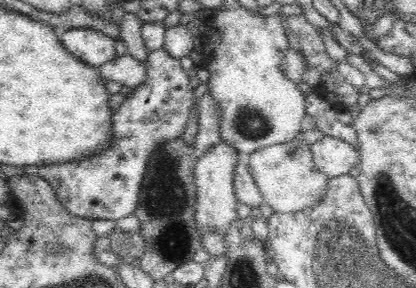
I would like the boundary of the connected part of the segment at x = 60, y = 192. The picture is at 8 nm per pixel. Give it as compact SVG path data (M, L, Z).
M163 48L149 52L147 56L146 81L139 89L132 89L132 93L126 95L127 99L118 109L114 109L111 116L111 134L113 139L107 147L99 153L81 158L79 161L61 162L44 166L25 166L24 173L38 175L43 178L56 193L61 205L75 217L93 220L120 220L136 212L140 202L140 186L144 180L144 174L148 170L148 164L152 163L152 156L158 152L162 144L168 144L172 140L178 140L186 130L190 112L197 106L194 105L195 90L189 88L190 78L180 65L177 58L172 58Z

